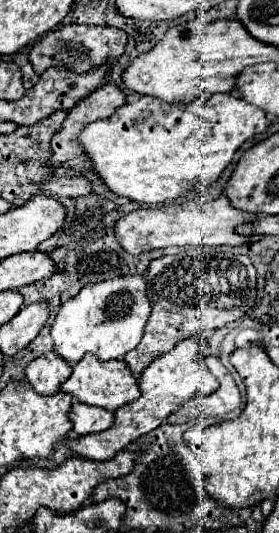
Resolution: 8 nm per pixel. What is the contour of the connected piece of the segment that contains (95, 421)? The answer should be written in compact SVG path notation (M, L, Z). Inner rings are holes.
M74 400L68 418L74 424L74 432L78 436L86 436L86 434L92 434L92 432L102 432L102 430L108 430L114 424L114 414L112 412L108 412L104 408L98 408L98 406L82 404L78 400Z

